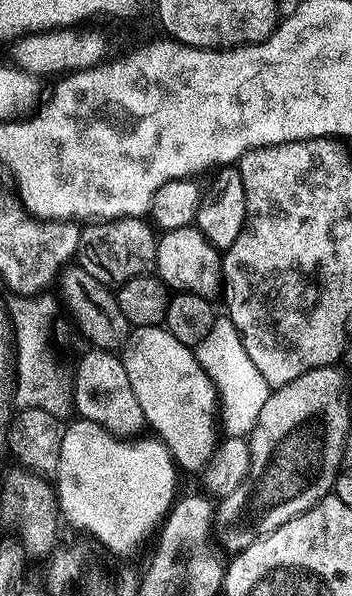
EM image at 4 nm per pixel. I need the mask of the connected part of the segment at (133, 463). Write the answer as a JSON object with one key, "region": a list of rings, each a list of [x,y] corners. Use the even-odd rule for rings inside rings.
{"region":[[[81,417],[75,420],[63,430],[60,441],[58,511],[66,511],[72,526],[86,527],[86,531],[98,535],[98,540],[110,543],[114,551],[134,552],[138,539],[174,506],[179,494],[179,468],[157,438],[119,437],[98,423]]]}

